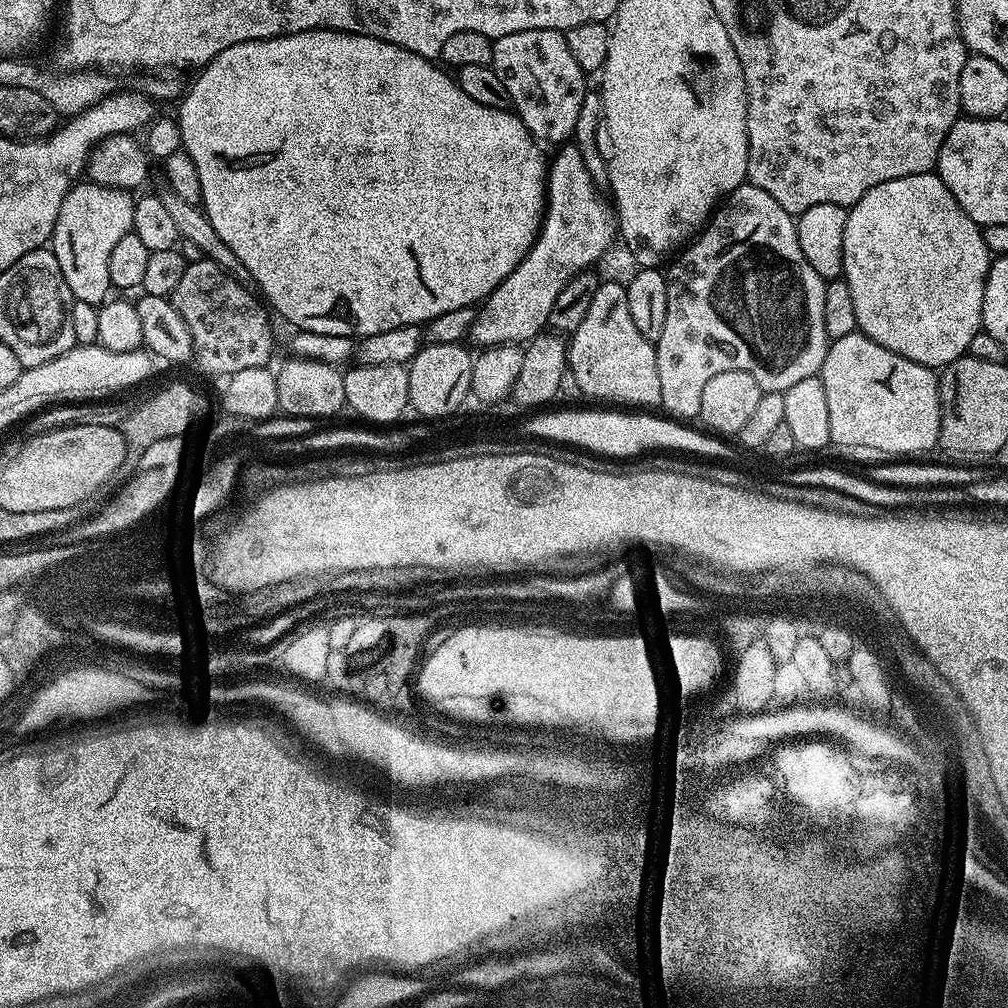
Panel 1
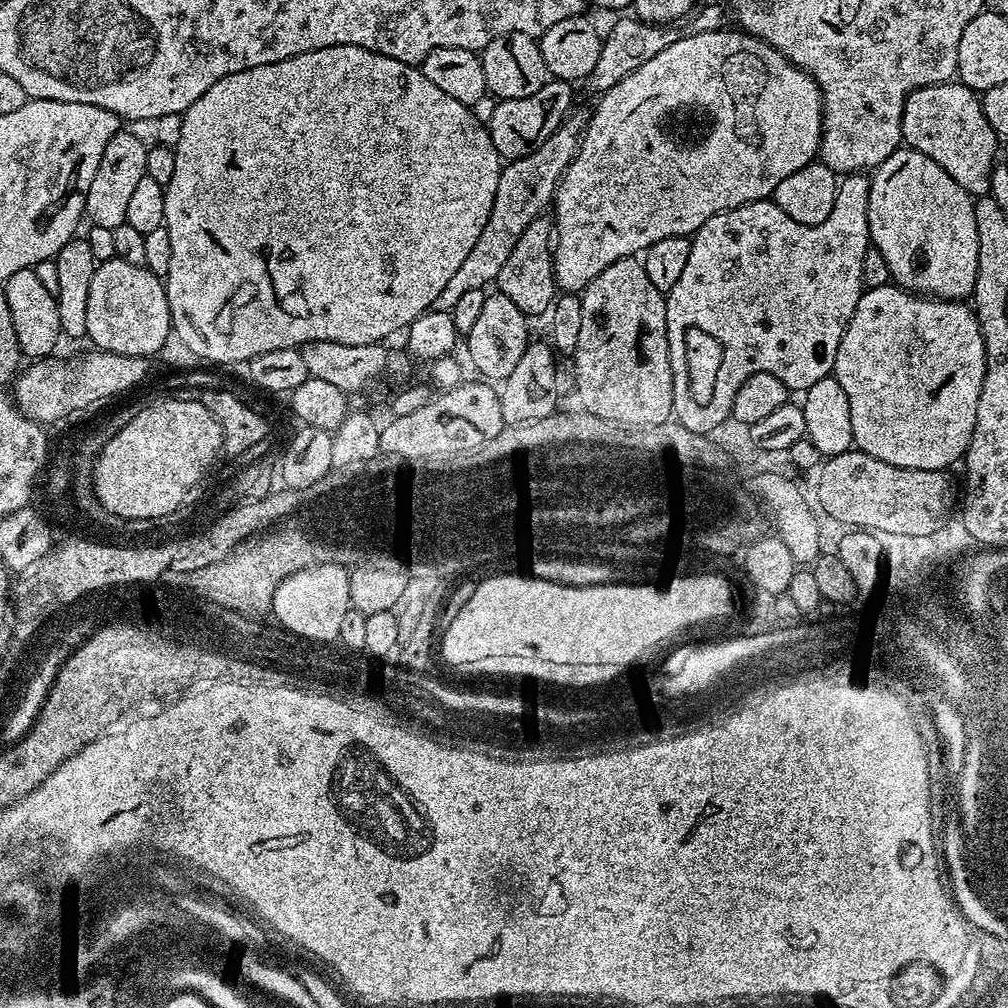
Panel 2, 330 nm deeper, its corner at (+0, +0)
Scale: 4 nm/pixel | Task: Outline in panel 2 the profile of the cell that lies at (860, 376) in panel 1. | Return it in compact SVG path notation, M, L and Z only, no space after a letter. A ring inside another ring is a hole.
M893 283L867 289L860 293L858 306L854 306L854 314L842 334L834 375L842 386L842 390L846 390L846 398L850 402L850 426L852 427L852 439L857 449L894 467L912 468L920 471L947 469L947 464L952 464L955 460L957 463L968 451L968 443L972 437L974 422L978 414L978 398L982 394L984 343L982 342L982 330L976 321L975 311L967 303L925 298L919 294L906 292Z

